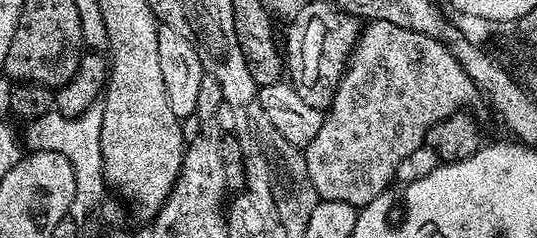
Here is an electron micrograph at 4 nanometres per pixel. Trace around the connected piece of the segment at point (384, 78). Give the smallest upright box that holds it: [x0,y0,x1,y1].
[303,20,479,210]

